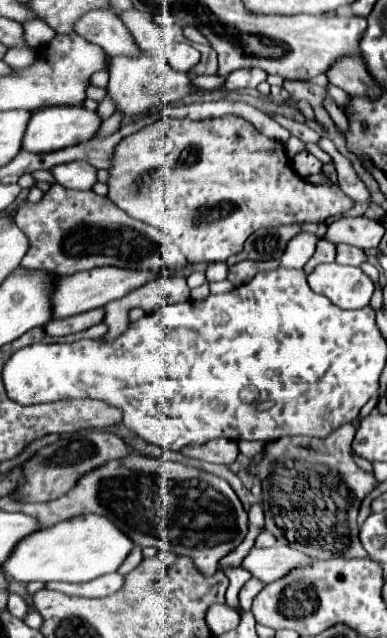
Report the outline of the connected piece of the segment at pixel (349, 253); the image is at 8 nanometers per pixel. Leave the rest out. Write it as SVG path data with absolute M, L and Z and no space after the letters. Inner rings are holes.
M340 243L340 245L336 247L336 259L338 259L342 265L354 265L354 267L358 267L362 261L366 261L366 255L364 255L364 251L358 249L358 247Z

